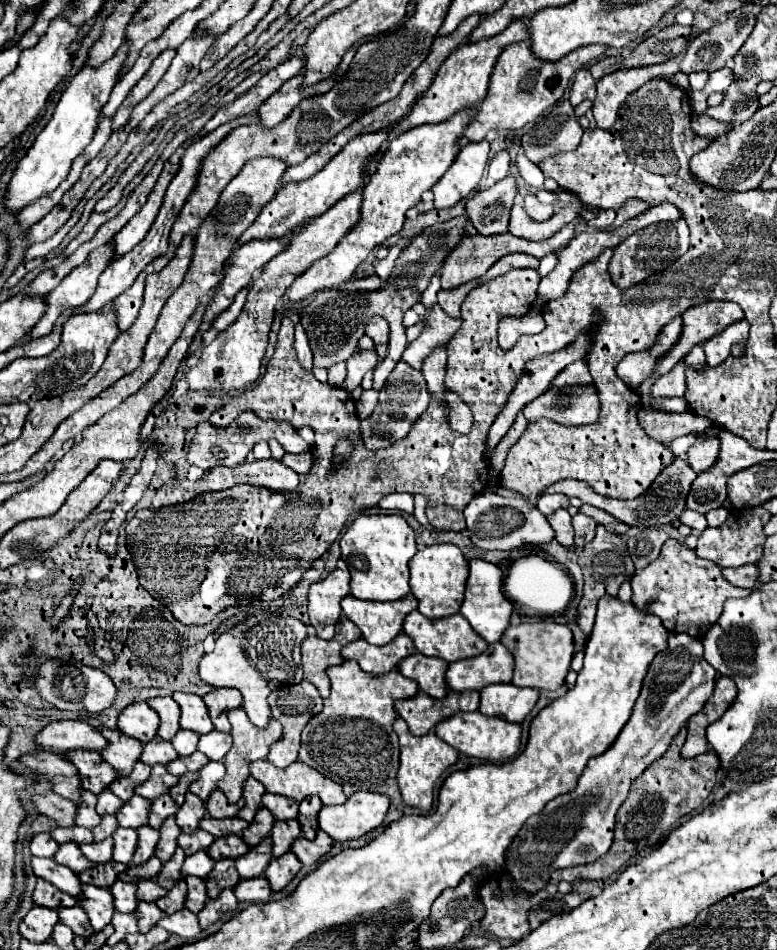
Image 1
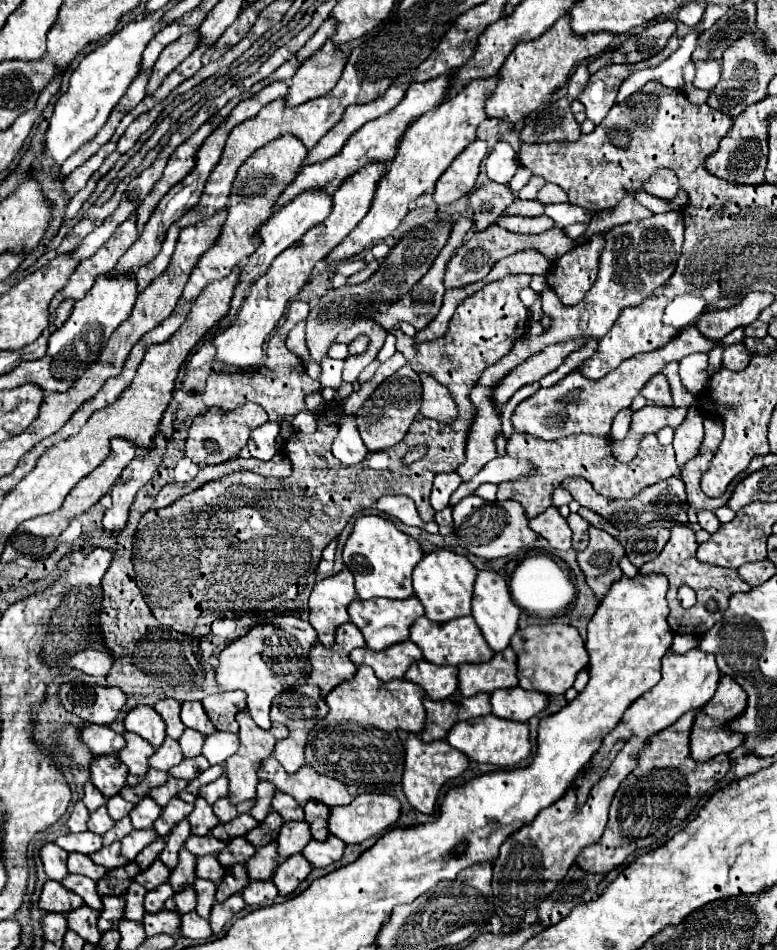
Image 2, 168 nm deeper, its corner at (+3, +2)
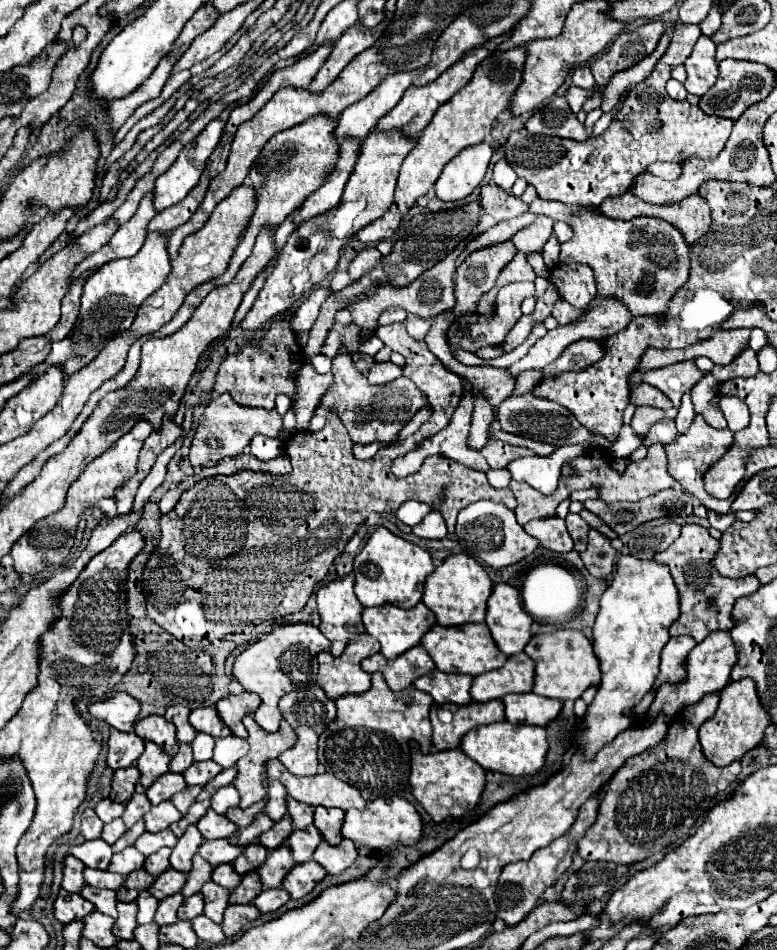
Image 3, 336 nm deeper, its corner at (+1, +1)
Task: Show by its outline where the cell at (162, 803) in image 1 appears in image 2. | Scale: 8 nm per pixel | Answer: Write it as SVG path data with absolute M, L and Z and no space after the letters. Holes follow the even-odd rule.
M172 799L166 807L164 807L164 813L160 815L160 819L154 823L154 831L162 837L166 837L170 833L170 829L180 823L182 819L186 819L190 813L192 813L194 805L192 803L186 803L182 799Z

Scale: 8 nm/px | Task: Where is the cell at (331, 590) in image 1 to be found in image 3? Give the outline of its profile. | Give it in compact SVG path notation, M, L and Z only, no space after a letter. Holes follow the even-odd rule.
M348 574L328 582L318 590L316 604L320 614L320 630L330 640L330 652L340 656L344 646L360 632L364 632L360 612L362 604L354 594L354 576Z

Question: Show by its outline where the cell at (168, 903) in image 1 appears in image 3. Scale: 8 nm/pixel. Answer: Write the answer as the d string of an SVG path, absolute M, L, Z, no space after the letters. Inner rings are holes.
M198 892L183 901L177 911L178 919L191 921L198 914L202 914L202 908L204 908L204 900L202 900L202 894Z

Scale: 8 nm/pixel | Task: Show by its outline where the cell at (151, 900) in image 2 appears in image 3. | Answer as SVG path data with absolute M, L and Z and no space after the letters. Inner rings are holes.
M172 894L172 896L164 898L164 900L160 900L158 910L156 910L156 916L154 916L154 922L162 926L162 924L172 924L174 920L178 920L176 918L176 910L182 904L182 900L184 898L180 894Z

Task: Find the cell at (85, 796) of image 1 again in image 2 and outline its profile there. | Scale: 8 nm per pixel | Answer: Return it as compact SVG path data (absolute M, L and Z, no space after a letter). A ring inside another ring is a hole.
M100 807L98 811L90 813L90 821L88 821L88 829L92 833L104 835L106 831L110 831L110 827L114 827L114 819L108 815L106 807Z

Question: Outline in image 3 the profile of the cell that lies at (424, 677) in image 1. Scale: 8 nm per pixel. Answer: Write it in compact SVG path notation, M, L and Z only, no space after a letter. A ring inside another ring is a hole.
M432 670L430 674L418 678L414 682L414 686L418 690L424 690L428 692L436 704L470 704L472 698L470 698L470 682L472 682L472 676L466 676L466 674L446 674L446 672L440 672L440 670Z

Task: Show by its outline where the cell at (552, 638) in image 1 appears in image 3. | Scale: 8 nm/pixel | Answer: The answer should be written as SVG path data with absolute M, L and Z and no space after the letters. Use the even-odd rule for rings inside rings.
M556 630L552 634L532 636L524 652L536 662L532 692L556 700L576 700L588 686L600 684L598 658L592 652L592 642L580 630Z

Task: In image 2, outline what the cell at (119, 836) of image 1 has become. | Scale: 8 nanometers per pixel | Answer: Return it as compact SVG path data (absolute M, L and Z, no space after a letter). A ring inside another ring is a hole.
M144 829L144 831L132 831L128 833L120 843L122 843L122 855L128 859L134 859L148 843L156 841L158 835L154 829Z

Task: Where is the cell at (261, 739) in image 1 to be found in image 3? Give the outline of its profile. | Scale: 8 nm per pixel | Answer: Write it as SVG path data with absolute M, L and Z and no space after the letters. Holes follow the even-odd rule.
M246 716L242 722L244 722L244 726L246 726L246 730L248 730L248 744L250 744L250 750L248 750L248 754L246 754L244 758L240 758L240 760L236 762L238 774L236 774L236 778L234 778L232 784L234 784L234 788L240 792L240 808L248 808L248 806L260 802L260 800L266 796L266 790L264 790L264 786L262 786L262 782L266 780L266 762L268 762L270 758L278 758L280 752L292 748L294 742L296 742L296 734L294 734L294 730L290 728L290 724L288 724L286 720L280 722L280 730L274 732L274 734L262 730L262 728L254 722L252 716Z

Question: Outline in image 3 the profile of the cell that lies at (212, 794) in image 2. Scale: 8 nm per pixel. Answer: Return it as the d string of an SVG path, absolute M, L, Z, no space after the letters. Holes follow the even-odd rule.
M228 784L228 786L222 786L222 788L218 788L216 790L216 794L212 796L212 810L214 812L218 812L218 814L224 814L228 808L232 808L232 806L238 806L238 802L240 802L240 796L238 796L238 792L236 792L236 788L232 786L232 784Z

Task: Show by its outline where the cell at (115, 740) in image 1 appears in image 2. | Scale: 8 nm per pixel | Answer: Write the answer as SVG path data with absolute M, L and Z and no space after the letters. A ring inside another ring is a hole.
M126 731L126 747L118 755L122 763L128 765L128 785L136 785L144 779L150 769L148 759L154 755L154 747L136 733Z

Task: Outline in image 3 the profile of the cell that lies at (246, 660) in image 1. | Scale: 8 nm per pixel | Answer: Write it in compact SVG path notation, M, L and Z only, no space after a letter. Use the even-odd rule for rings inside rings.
M280 624L272 632L264 634L258 642L252 642L242 650L232 668L232 676L242 684L246 692L254 692L262 698L258 710L254 712L254 720L266 730L276 732L280 724L278 700L298 688L306 688L316 682L318 660L316 654L320 650L328 650L330 640L314 626L314 624Z

